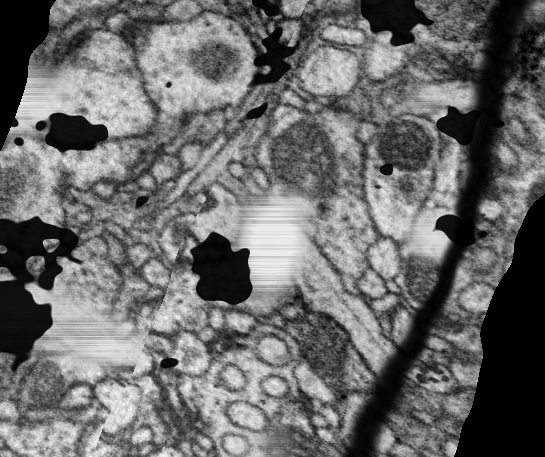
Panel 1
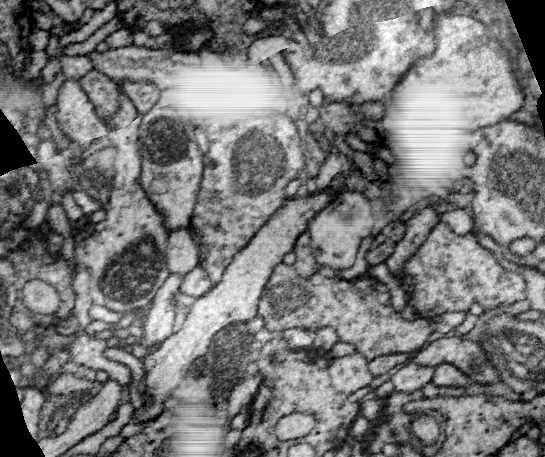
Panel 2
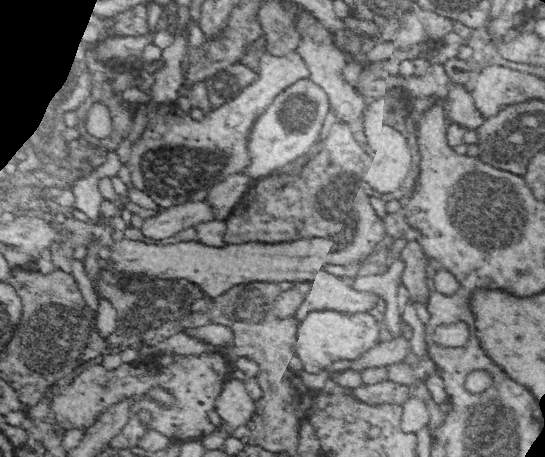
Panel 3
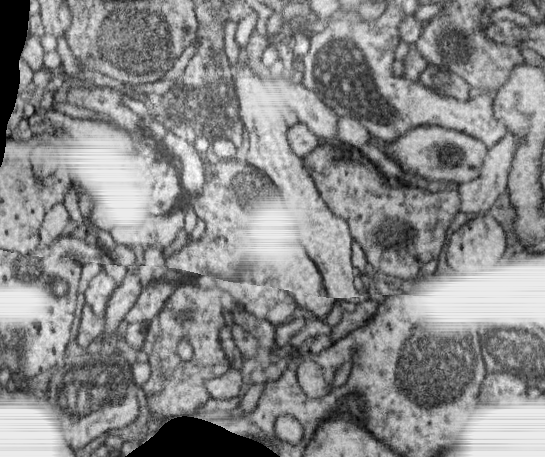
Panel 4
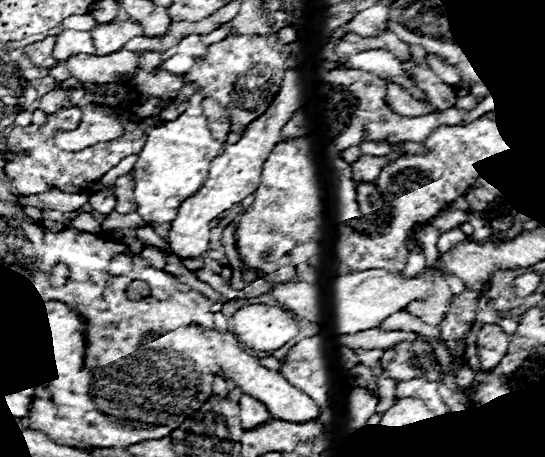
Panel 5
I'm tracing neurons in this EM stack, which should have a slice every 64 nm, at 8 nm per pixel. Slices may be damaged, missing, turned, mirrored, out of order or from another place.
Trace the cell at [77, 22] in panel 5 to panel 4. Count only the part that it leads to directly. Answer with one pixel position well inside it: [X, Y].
[91, 269]

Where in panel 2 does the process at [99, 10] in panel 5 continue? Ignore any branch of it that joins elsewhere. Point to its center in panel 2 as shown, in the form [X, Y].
[371, 410]

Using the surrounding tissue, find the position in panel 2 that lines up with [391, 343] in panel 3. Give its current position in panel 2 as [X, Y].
[384, 191]

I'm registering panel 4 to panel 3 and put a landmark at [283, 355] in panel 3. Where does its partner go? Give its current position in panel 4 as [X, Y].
[226, 253]

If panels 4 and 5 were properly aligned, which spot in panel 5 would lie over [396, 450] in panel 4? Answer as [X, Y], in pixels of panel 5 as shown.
[41, 394]

